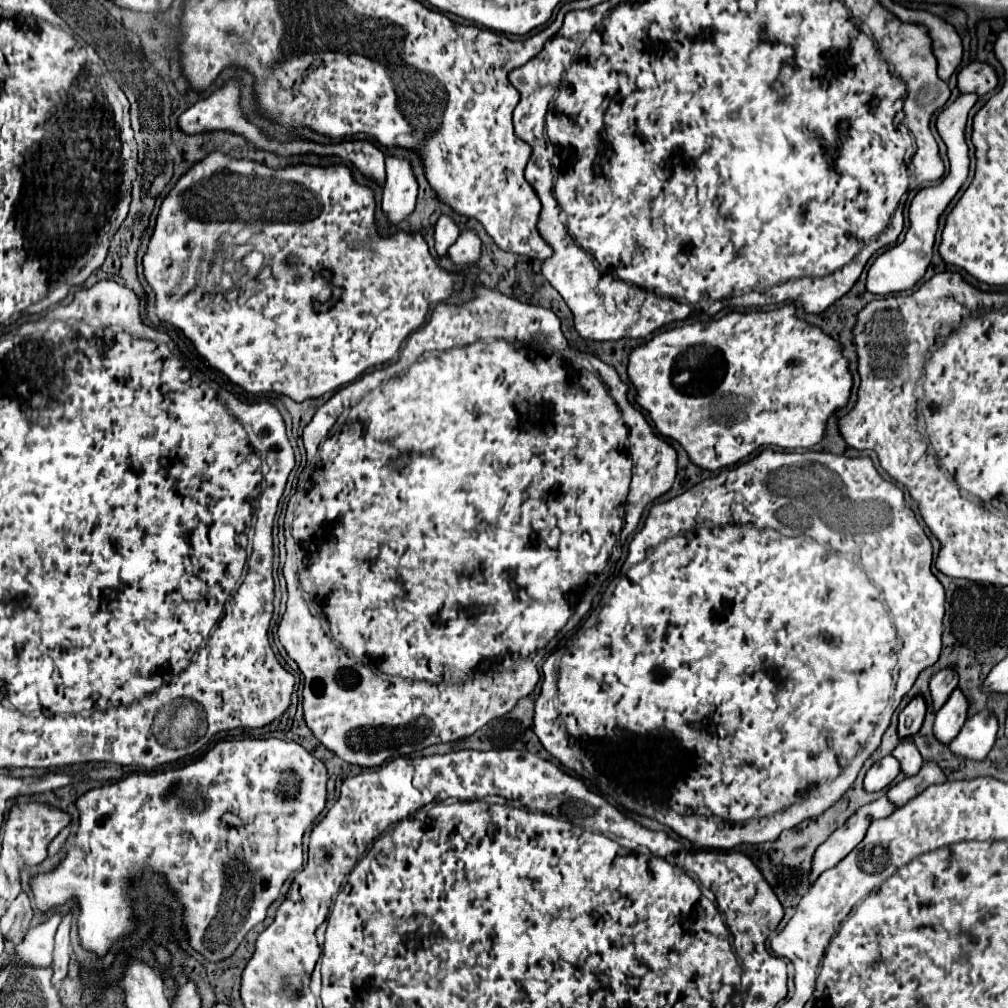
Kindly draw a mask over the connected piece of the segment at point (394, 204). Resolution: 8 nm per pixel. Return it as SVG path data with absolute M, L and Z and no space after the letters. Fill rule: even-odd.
M386 158L386 186L384 186L384 194L382 194L382 212L386 214L386 222L396 226L402 220L406 220L414 212L416 196L418 196L418 182L414 178L412 166L406 160Z

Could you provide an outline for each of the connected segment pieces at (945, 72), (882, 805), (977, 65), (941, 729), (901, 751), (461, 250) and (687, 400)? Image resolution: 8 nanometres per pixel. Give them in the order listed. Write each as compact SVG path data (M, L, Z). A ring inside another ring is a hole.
M924 12L924 22L920 22L920 26L926 26L932 40L932 52L938 60L938 76L948 80L962 62L962 42L956 30L942 18L928 12Z
M882 796L876 802L860 808L856 814L852 814L844 826L840 826L836 832L832 832L830 838L816 848L814 858L812 858L812 868L808 874L808 882L814 884L816 878L824 870L834 868L848 852L852 852L856 848L856 844L864 838L866 828L870 826L872 820L886 818L886 814L892 814L894 810L896 808L888 802L888 798Z
M972 62L958 72L958 88L962 94L984 96L998 84L996 72L984 62Z
M954 690L948 702L940 708L940 712L936 712L934 738L942 744L950 744L964 726L966 712L968 712L968 704L964 702L964 694L960 694L960 690Z
M902 740L900 746L892 752L892 756L900 762L900 772L904 776L914 776L920 772L922 768L922 758L920 758L920 752L916 750L916 746L912 746L912 742L908 740Z
M464 230L448 252L450 260L458 266L470 266L480 260L480 238L472 230Z
M794 306L768 312L734 310L722 318L658 332L632 350L628 376L638 390L638 404L648 410L662 436L682 444L696 466L706 470L728 468L760 446L812 448L822 440L826 420L848 402L852 376L842 348L820 328L798 320L794 312ZM724 394L736 394L736 406L708 406L708 402L720 402Z

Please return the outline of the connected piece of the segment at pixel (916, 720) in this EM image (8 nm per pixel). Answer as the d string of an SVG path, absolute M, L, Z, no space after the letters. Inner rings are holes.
M916 696L902 712L900 712L900 722L898 722L898 736L908 738L914 736L924 720L926 714L926 702L922 696Z

